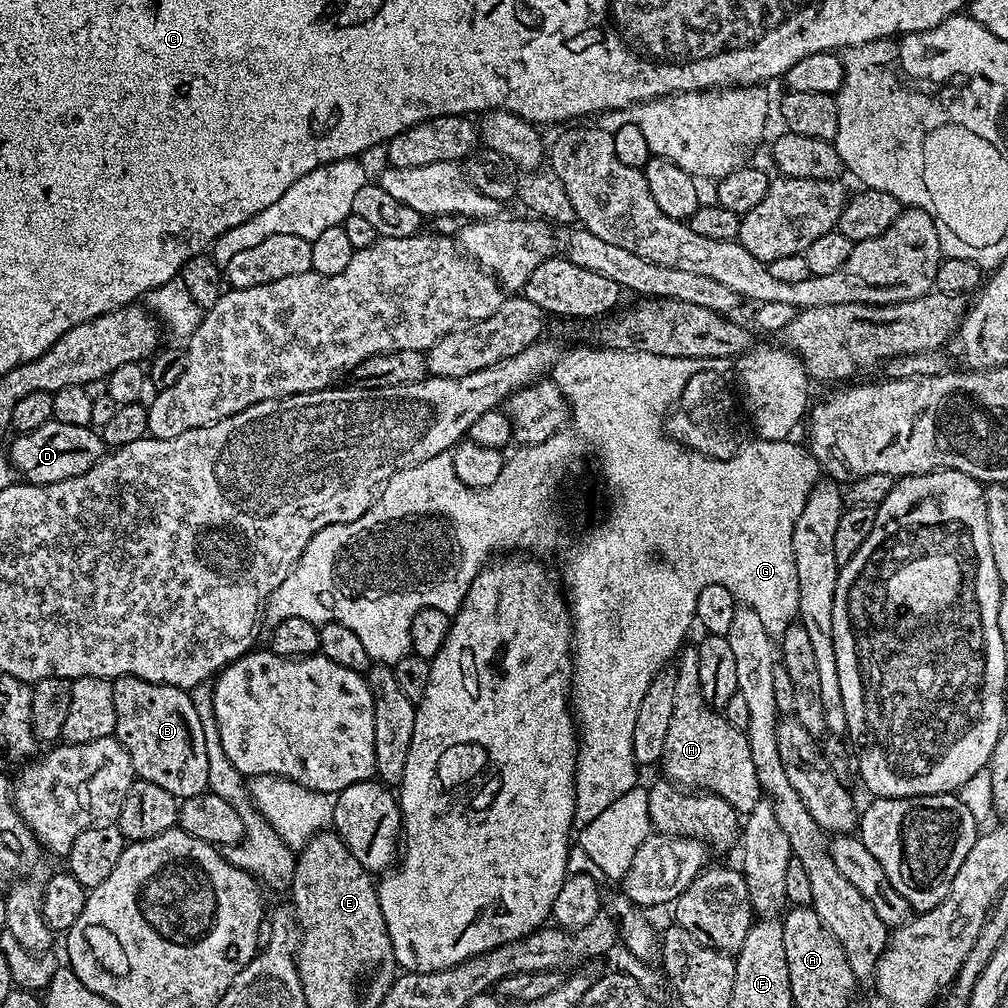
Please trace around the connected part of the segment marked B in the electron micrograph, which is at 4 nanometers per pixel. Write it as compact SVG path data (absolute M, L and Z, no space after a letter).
M137 676L115 677L112 680L112 689L116 719L114 735L116 741L126 750L126 754L130 754L133 773L139 779L154 782L154 786L162 786L162 790L170 790L170 794L174 794L179 801L209 791L206 734L191 695L183 688L146 682Z

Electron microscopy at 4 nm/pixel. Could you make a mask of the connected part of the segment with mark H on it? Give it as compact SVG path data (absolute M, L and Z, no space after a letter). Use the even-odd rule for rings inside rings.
M687 648L683 649L679 657L680 665L674 668L674 714L670 718L670 730L666 730L663 775L685 789L703 790L721 796L730 802L737 813L750 813L762 799L754 754L750 754L750 742L747 735L730 726L730 722L726 722L726 718L717 709L708 707L698 682L696 648Z

